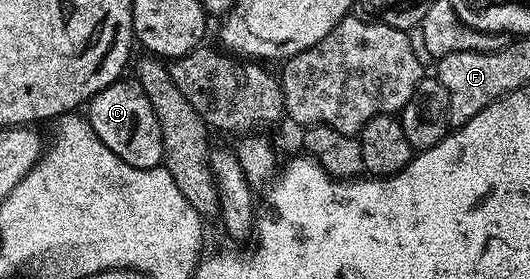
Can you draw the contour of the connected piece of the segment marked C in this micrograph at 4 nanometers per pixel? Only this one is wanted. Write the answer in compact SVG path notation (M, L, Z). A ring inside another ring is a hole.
M122 78L99 90L99 94L88 101L88 108L89 125L95 130L95 134L99 134L103 146L119 154L119 158L123 158L127 166L156 168L164 161L163 138L157 115L155 110L151 110L151 102L147 102L147 94L143 94L143 86L139 86L136 78Z

